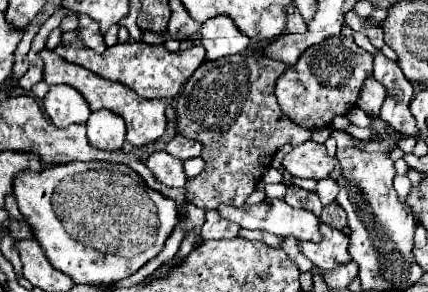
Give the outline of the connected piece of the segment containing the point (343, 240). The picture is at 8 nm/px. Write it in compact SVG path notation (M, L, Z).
M321 223L319 225L321 231L321 241L317 243L307 243L307 241L299 241L299 249L301 253L311 259L319 269L333 269L337 267L337 263L347 263L351 259L347 247L349 247L349 237L343 235L341 231Z

